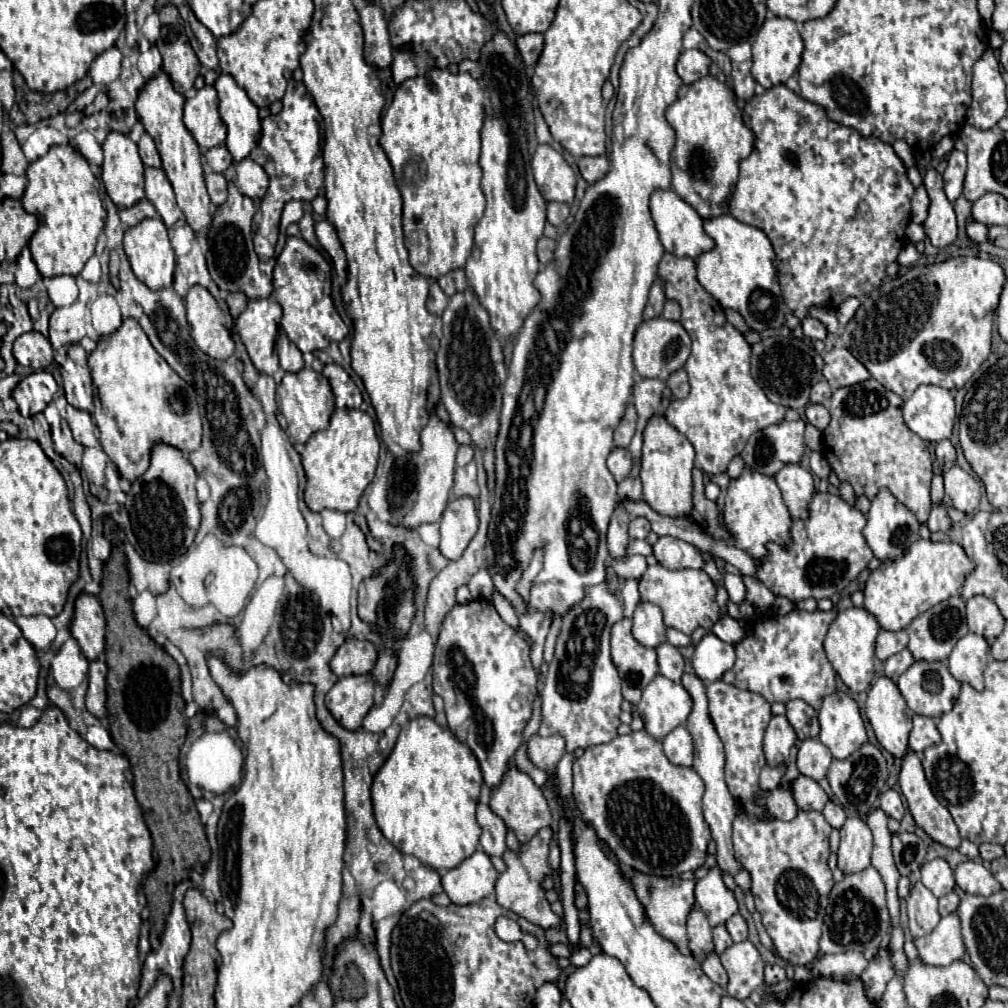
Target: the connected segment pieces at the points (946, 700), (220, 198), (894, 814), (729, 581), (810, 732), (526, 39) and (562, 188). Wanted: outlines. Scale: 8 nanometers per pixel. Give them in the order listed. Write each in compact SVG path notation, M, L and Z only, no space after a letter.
M915 662L901 674L897 686L911 712L929 718L951 712L961 688L943 662Z
M207 170L205 172L205 184L207 184L207 192L209 192L211 202L215 206L221 206L227 200L227 180L223 178L223 174Z
M885 790L881 796L879 796L879 806L881 806L881 810L887 814L887 816L891 816L891 818L895 818L895 820L901 820L903 818L903 812L905 812L905 808L903 808L903 802L901 802L901 796L895 792L895 790Z
M725 574L725 576L723 576L723 586L727 588L729 598L731 598L735 604L741 604L741 602L745 600L745 586L743 586L741 576Z
M789 700L787 702L787 720L795 728L799 740L817 738L819 736L819 718L817 710L803 700Z
M523 34L517 38L517 50L527 66L533 66L543 50L543 34Z
M539 144L531 160L533 176L539 192L547 202L567 202L575 198L575 172L565 162L563 154L549 144Z

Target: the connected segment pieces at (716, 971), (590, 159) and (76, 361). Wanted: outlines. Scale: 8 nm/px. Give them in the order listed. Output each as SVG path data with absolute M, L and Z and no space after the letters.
M711 952L711 954L701 962L701 968L703 968L703 972L705 972L715 984L719 984L719 986L725 986L725 984L727 984L727 972L725 972L725 968L721 966L721 960L719 960L719 956L717 956L715 952Z
M583 156L577 160L577 166L579 166L579 172L585 178L585 182L593 184L607 174L609 160L605 156Z
M71 344L67 348L66 360L60 367L67 402L85 411L93 406L93 385L87 359L88 354L79 344Z

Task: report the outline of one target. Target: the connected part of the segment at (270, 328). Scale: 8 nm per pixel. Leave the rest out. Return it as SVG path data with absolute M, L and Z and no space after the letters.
M249 300L245 312L237 318L237 332L259 374L273 376L279 370L275 342L283 310L273 300Z

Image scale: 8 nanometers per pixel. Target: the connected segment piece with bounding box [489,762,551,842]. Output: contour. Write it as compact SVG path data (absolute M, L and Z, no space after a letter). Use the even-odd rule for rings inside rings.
M511 762L507 774L503 776L503 782L499 784L499 790L491 792L491 800L489 800L491 810L503 818L503 822L507 824L507 828L511 828L517 834L519 842L527 842L539 828L545 828L551 824L551 810L547 806L547 800L541 792L541 788L531 780L529 774L521 772L515 762ZM541 812L541 818L537 816Z

